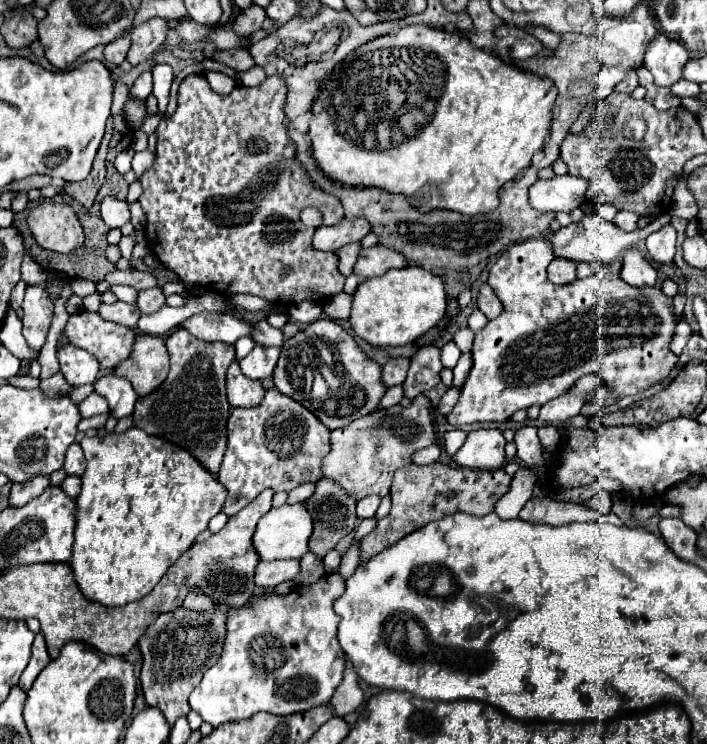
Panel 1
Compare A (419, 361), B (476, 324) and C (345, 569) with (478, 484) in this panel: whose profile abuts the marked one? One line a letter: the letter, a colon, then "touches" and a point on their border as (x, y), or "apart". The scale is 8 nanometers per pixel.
A: apart
B: apart
C: touches (359, 553)

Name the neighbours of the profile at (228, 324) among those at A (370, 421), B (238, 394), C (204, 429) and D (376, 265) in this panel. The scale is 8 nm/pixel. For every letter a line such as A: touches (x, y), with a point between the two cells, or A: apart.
A: apart
B: apart
C: touches (202, 339)
D: apart

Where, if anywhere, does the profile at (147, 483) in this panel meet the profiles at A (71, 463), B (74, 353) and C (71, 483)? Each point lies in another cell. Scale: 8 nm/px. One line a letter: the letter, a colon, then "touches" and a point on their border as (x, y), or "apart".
A: touches (84, 458)
B: apart
C: touches (79, 488)

